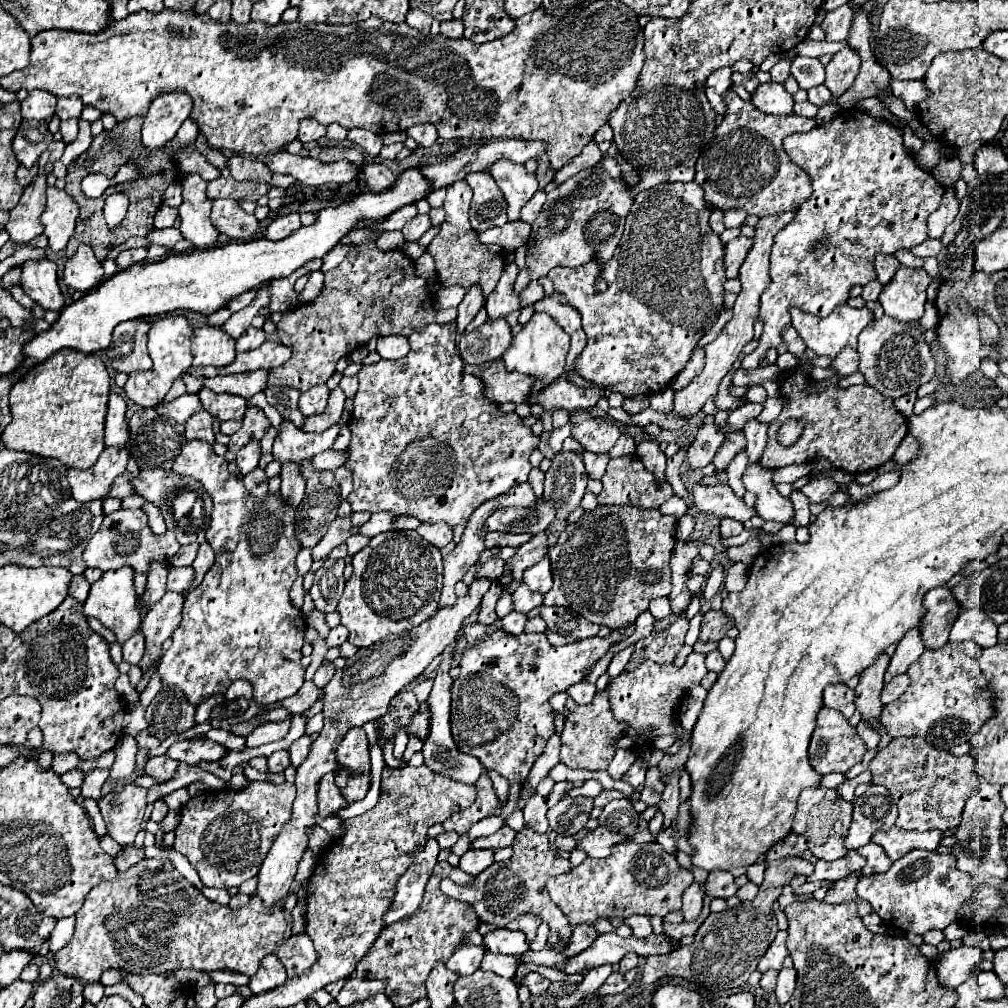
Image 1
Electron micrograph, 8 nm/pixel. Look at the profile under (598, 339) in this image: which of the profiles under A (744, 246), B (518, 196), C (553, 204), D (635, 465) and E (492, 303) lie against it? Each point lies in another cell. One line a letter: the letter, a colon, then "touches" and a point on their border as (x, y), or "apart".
A: touches (722, 263)
B: apart
C: touches (597, 259)
D: apart
E: apart

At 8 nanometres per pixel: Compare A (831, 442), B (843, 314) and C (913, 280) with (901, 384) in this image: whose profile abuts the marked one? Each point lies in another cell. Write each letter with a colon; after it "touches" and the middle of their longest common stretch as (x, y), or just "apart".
A: touches (879, 391)
B: touches (861, 331)
C: touches (899, 320)

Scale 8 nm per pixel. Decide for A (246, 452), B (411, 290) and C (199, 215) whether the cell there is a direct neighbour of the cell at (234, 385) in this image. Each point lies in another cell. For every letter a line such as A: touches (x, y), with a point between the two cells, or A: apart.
A: apart
B: touches (266, 380)
C: apart

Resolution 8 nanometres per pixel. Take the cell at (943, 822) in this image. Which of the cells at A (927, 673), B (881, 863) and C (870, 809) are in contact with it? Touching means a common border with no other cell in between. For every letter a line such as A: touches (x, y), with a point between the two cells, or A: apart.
A: touches (924, 739)
B: apart
C: touches (891, 798)

